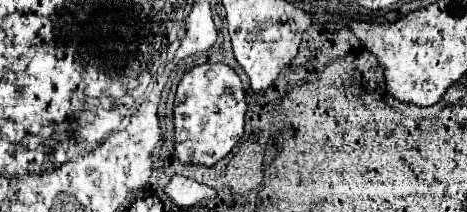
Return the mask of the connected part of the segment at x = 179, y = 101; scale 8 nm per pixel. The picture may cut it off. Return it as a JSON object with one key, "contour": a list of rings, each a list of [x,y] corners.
{"contour":[[[201,64],[189,70],[175,98],[175,150],[185,164],[213,166],[225,158],[243,136],[247,100],[241,78],[225,64]]]}

